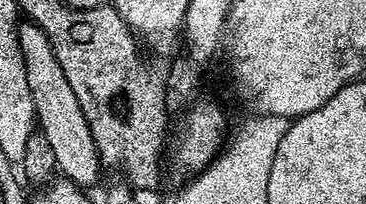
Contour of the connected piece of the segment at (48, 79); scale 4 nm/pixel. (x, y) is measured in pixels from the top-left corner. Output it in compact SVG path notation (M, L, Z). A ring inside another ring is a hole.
M21 22L17 26L17 41L27 70L27 86L31 86L36 123L51 146L51 154L55 154L57 172L77 184L90 186L103 173L99 150L95 146L95 138L91 138L91 126L83 116L83 106L79 106L79 98L75 98L71 82L67 82L67 77L63 75L63 66L59 66L59 58L55 58L55 50L47 34L38 24Z

